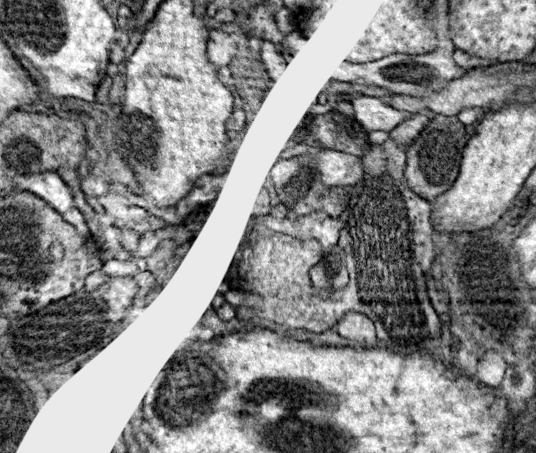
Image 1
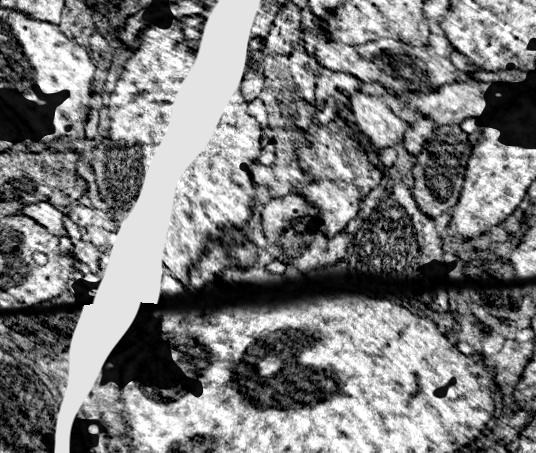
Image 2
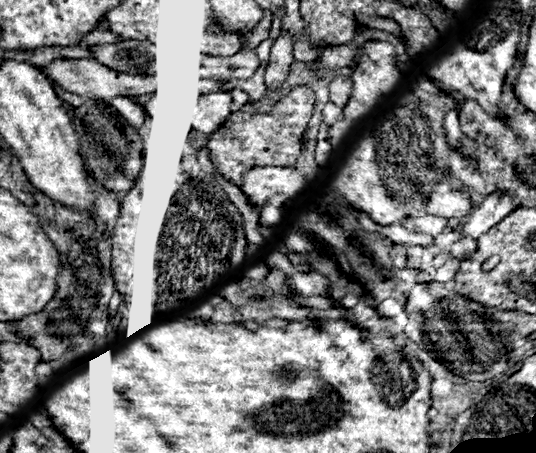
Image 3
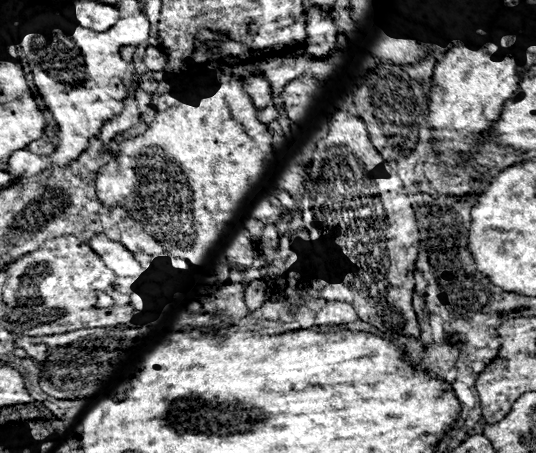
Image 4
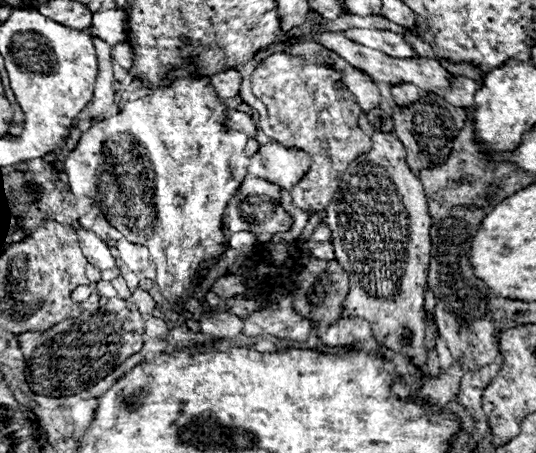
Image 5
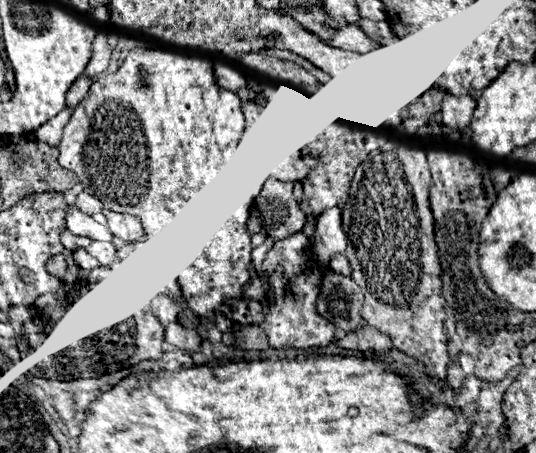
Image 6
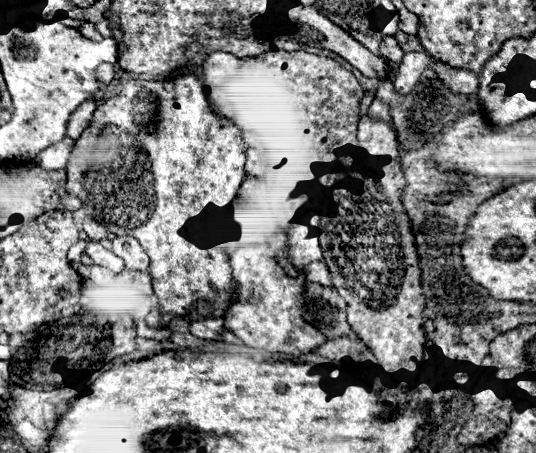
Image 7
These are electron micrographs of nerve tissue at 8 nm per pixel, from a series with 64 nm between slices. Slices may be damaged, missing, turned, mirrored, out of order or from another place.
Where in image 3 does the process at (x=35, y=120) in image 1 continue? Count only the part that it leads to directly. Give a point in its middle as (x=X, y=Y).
(x=514, y=157)

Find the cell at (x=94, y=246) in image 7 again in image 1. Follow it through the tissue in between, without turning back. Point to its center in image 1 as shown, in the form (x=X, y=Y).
(x=49, y=185)

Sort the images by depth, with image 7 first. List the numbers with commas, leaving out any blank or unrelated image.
7, 6, 5, 4, 3, 2, 1

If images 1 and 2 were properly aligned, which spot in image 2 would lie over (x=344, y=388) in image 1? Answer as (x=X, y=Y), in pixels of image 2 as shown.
(x=351, y=327)

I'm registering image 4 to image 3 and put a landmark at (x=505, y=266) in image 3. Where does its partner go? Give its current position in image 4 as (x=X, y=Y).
(x=84, y=293)

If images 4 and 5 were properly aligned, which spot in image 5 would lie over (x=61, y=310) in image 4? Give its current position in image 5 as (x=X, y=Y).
(x=50, y=297)

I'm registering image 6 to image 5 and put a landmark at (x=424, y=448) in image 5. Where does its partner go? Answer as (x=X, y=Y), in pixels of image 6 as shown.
(x=449, y=445)

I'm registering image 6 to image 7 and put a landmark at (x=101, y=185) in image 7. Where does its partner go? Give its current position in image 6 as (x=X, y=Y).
(x=94, y=165)

